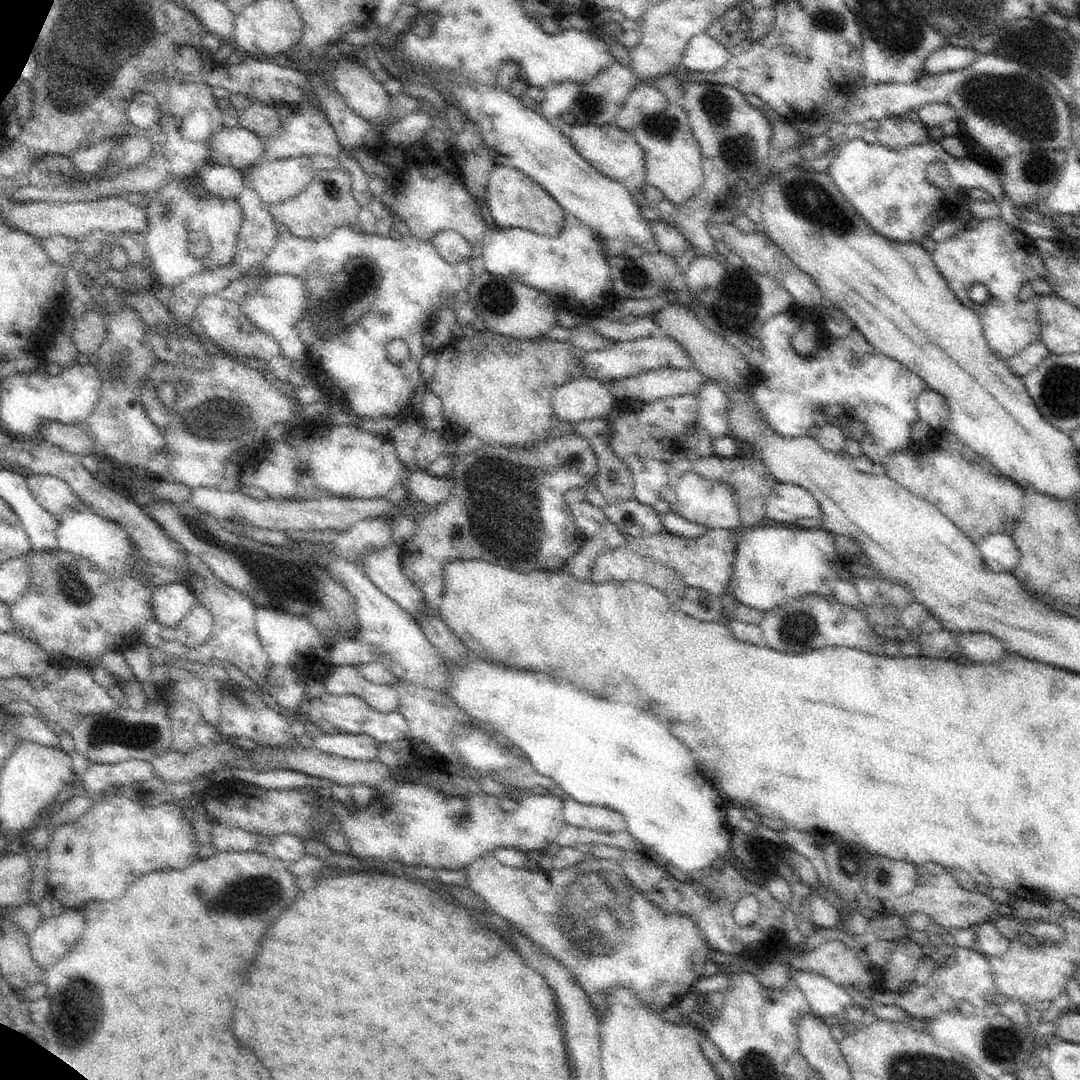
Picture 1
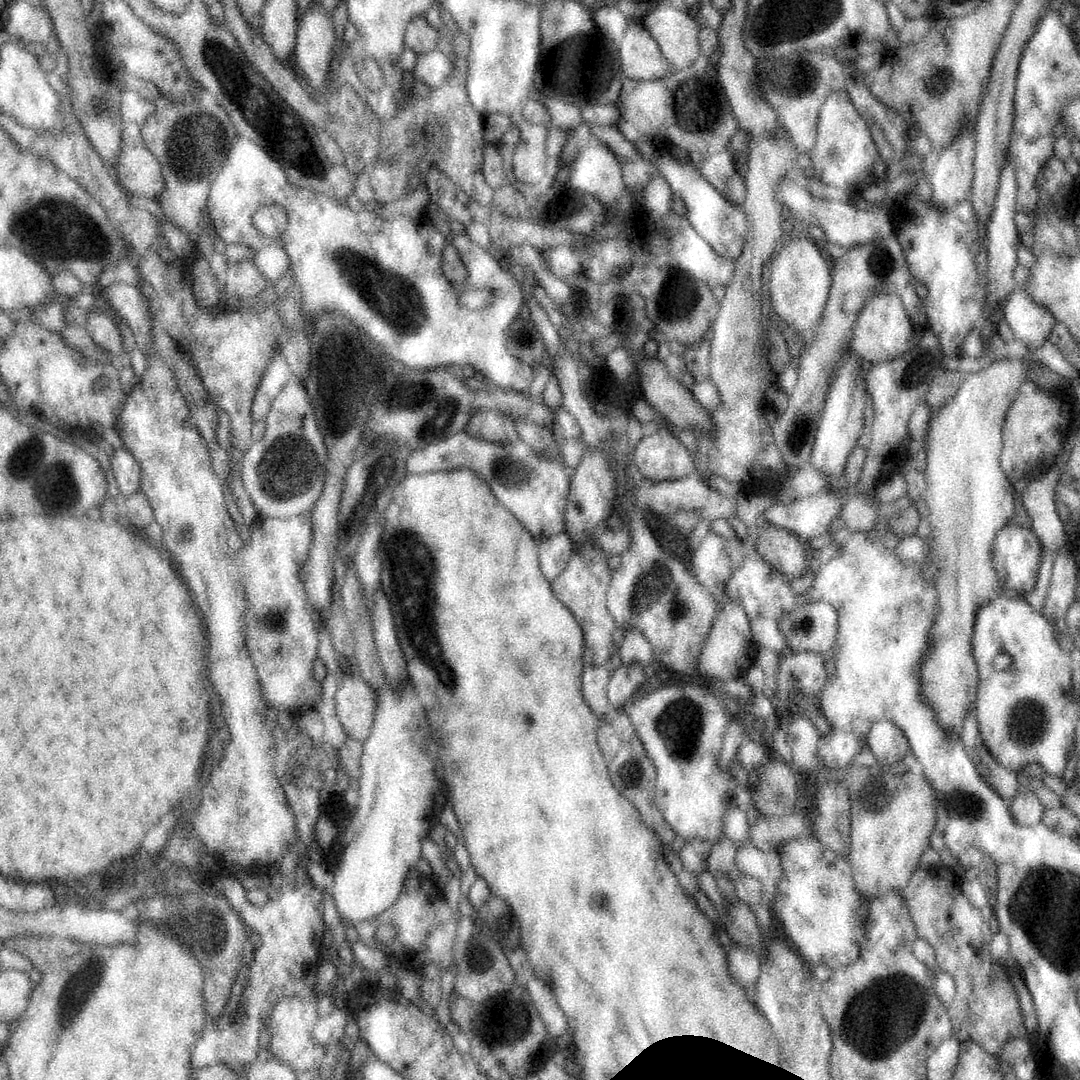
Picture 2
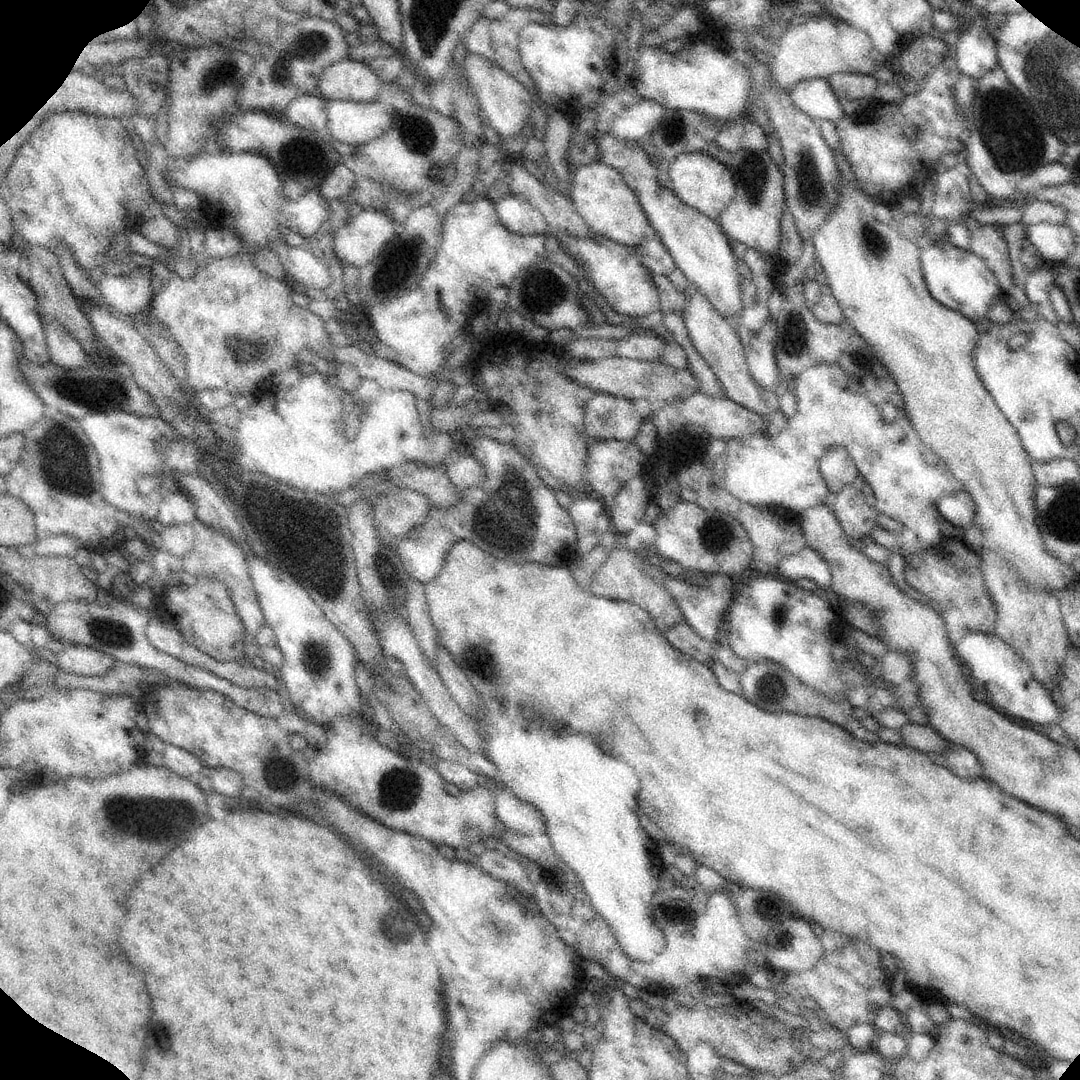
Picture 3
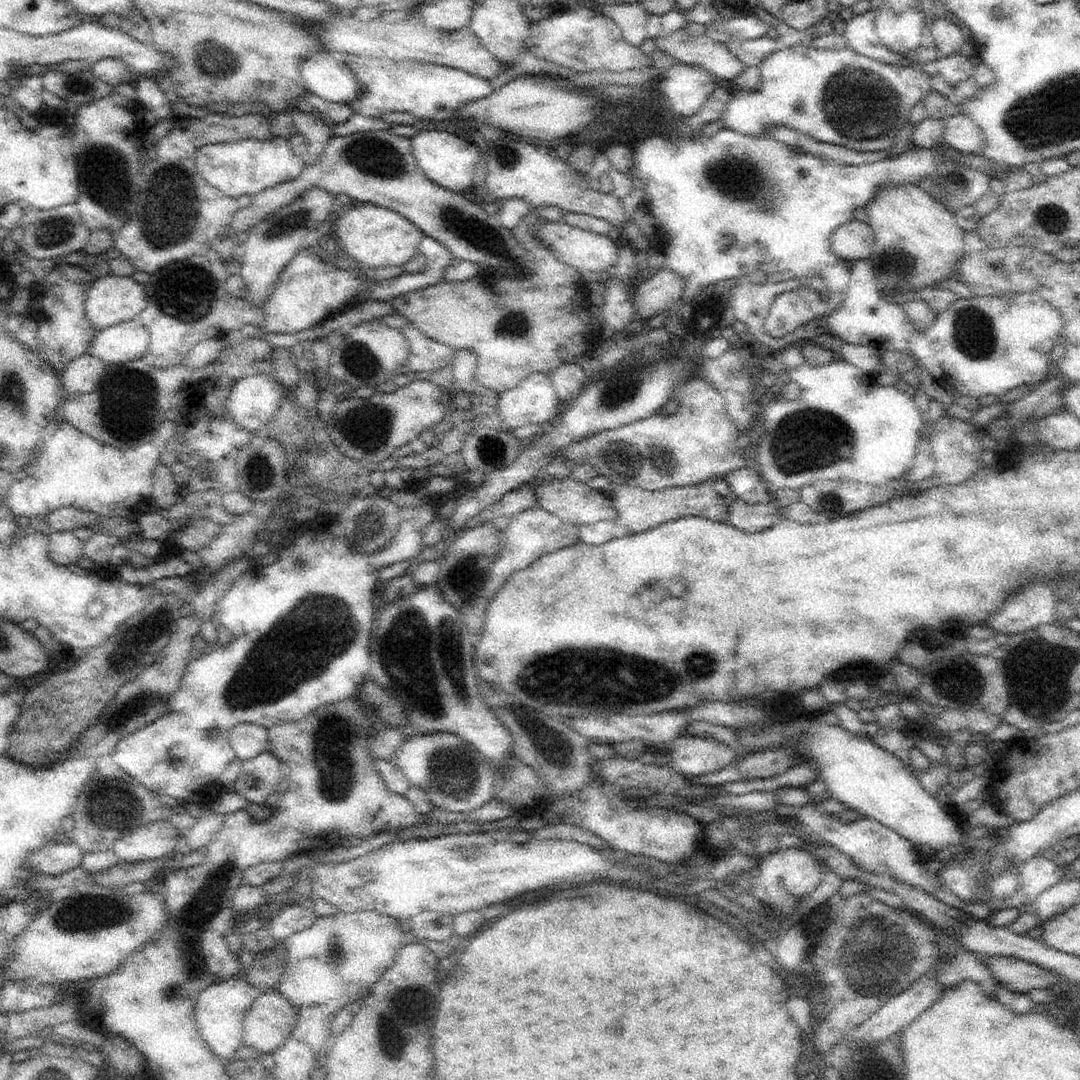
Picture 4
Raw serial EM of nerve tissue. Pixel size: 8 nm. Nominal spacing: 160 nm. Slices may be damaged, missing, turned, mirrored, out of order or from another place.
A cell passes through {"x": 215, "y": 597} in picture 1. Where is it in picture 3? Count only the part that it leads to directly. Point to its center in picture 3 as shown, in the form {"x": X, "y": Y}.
{"x": 214, "y": 554}

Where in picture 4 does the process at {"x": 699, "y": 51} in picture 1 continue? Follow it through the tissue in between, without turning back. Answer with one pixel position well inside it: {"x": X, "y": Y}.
{"x": 455, "y": 12}

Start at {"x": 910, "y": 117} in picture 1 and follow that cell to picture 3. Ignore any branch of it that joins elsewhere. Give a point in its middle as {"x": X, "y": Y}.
{"x": 989, "y": 245}

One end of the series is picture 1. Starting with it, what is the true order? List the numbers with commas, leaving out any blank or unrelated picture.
1, 3, 2, 4

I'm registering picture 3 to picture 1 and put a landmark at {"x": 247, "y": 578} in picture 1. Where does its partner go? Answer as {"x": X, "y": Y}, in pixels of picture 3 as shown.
{"x": 247, "y": 506}

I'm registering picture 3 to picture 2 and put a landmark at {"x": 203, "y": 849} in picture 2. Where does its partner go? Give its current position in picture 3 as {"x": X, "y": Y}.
{"x": 484, "y": 1010}

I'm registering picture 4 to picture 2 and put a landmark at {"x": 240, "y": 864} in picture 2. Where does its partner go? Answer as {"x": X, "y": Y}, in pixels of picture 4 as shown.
{"x": 835, "y": 902}

